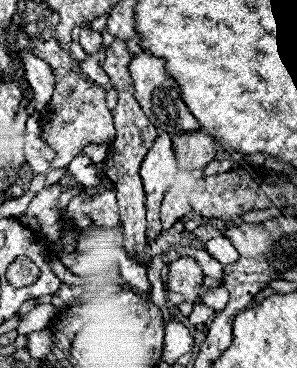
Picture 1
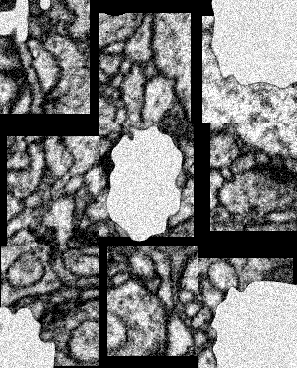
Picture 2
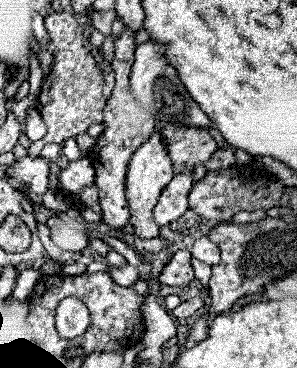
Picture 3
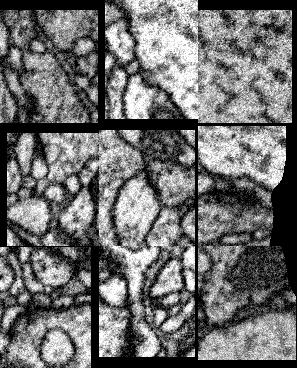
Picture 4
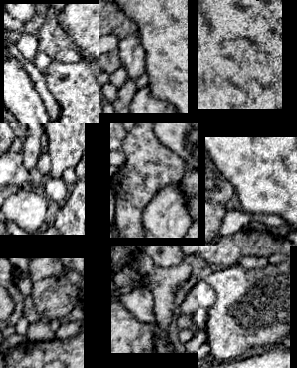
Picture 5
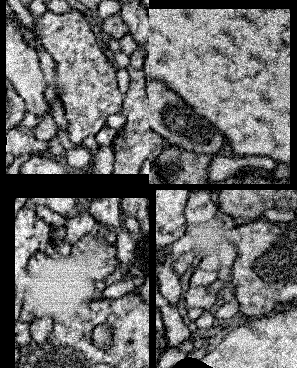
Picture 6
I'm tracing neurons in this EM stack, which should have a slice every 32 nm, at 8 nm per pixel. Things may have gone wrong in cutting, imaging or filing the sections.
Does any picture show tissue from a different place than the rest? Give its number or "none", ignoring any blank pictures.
none

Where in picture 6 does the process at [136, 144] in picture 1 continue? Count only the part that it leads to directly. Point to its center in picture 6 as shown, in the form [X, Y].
[146, 127]

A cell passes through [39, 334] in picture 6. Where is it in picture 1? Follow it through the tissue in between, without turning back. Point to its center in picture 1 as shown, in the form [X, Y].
[41, 346]

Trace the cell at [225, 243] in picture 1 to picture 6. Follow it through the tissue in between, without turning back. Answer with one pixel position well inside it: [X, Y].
[227, 253]

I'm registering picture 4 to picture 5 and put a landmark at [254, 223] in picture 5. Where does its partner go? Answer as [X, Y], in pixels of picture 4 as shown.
[222, 186]

